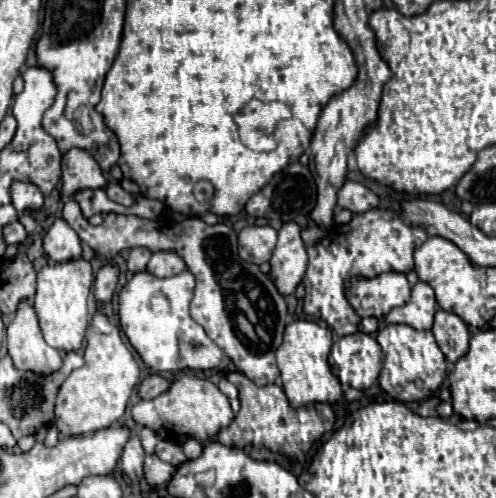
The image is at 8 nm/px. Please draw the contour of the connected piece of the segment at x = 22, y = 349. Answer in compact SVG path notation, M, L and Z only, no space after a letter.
M29 302L19 304L13 322L7 326L7 350L17 370L49 376L63 366L61 354L43 340L35 310Z

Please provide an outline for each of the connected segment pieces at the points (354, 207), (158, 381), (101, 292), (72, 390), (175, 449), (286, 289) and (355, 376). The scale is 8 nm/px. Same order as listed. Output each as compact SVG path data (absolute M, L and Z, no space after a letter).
M345 182L343 188L339 190L337 204L341 208L351 210L353 214L363 214L363 212L379 206L379 196L373 194L367 186L363 186L359 182Z
M153 374L153 376L149 376L149 378L145 378L145 380L141 382L141 386L139 386L139 396L141 396L141 398L155 398L155 396L159 396L161 392L165 392L169 386L171 386L171 380Z
M105 264L97 274L95 274L95 300L97 304L105 304L113 298L115 286L117 286L117 274L119 270L113 264Z
M97 312L87 330L85 364L73 370L59 388L53 428L57 428L63 436L79 436L115 424L125 414L137 382L139 366L123 344L119 328L113 326L105 314Z
M159 440L155 446L155 454L163 460L169 462L173 466L181 466L187 458L183 454L183 448L179 444L173 444L171 440Z
M285 222L279 230L279 242L269 264L271 280L281 296L293 294L307 270L307 252L301 242L301 228L295 222Z
M355 332L339 338L331 348L328 362L343 384L367 390L379 378L383 352L371 334Z

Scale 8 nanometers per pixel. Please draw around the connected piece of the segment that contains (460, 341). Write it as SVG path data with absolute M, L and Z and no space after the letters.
M437 310L431 332L449 364L455 364L459 358L463 358L467 354L469 330L467 330L467 324L457 314Z

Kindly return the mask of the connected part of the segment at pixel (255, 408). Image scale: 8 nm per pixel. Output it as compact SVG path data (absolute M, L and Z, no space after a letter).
M231 372L227 376L231 384L237 386L239 390L239 400L241 400L241 410L237 412L235 420L223 428L217 434L217 440L225 446L237 446L249 456L257 460L275 460L287 470L291 470L295 476L303 472L307 452L311 446L329 430L333 430L335 414L331 410L331 404L309 404L303 406L301 410L295 410L289 406L283 390L277 384L269 386L255 386L247 376L241 372Z

